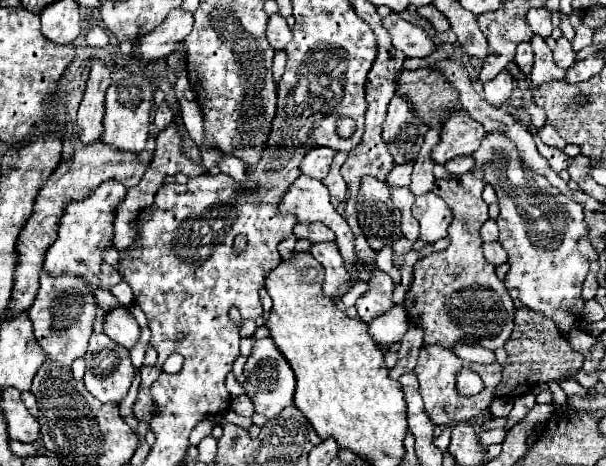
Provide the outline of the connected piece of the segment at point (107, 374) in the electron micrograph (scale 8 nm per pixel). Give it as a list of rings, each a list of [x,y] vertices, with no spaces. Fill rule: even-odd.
[[[93,332],[85,354],[85,386],[101,402],[119,402],[127,392],[135,376],[135,368],[129,360],[129,350]]]

